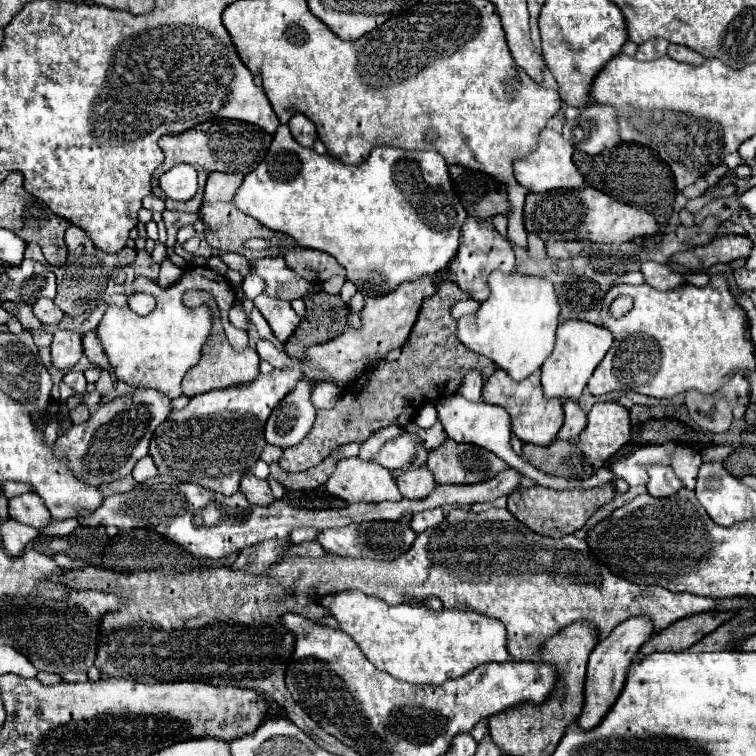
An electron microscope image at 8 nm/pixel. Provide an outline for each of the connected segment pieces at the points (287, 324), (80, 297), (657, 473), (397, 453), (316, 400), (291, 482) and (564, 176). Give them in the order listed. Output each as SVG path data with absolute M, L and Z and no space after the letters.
M268 293L258 295L254 299L254 307L264 315L264 319L272 327L276 339L282 341L282 343L292 335L292 331L300 323L300 317L292 311L292 307L290 307L288 301L270 297Z
M70 225L66 231L66 247L68 247L68 261L62 267L52 267L56 279L58 279L58 295L54 299L54 303L70 317L82 315L90 309L96 307L96 301L102 297L102 293L106 291L106 283L108 283L108 275L114 267L122 267L122 265L130 265L136 259L136 251L124 247L118 253L104 253L100 249L96 249L92 245L92 241L88 239L88 235L76 227Z
M652 465L648 467L648 493L652 497L670 497L682 489L682 481L676 477L670 465Z
M402 433L400 437L386 441L380 447L378 457L372 457L372 461L376 461L380 467L388 471L400 471L414 457L416 457L416 437L412 433Z
M318 383L312 391L312 405L316 409L330 409L338 401L338 387L332 383Z
M330 455L328 459L324 459L320 465L308 469L308 471L302 471L302 473L286 473L278 467L278 463L272 463L270 465L270 477L274 477L280 485L288 487L288 489L316 489L318 485L322 485L334 471L336 467L336 461L334 457Z
M546 127L546 129L542 129L542 133L538 137L538 147L530 155L514 161L514 177L522 187L526 187L532 193L584 187L584 177L580 175L580 171L572 163L572 153L574 153L572 143L562 139L562 135L558 131Z

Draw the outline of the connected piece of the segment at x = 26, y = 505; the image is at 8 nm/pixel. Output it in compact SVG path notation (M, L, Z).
M24 493L24 495L12 497L8 501L8 511L14 521L36 527L36 529L40 529L52 521L52 517L48 515L48 509L34 493Z

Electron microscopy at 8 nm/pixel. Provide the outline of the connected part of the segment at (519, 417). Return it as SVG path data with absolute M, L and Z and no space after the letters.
M496 369L488 381L484 383L482 397L488 403L500 405L508 411L512 419L512 433L522 441L522 443L532 443L532 445L550 445L556 439L556 433L562 427L564 413L562 413L562 401L554 399L548 401L542 395L542 385L540 385L540 373L532 373L524 381L514 381L504 369Z

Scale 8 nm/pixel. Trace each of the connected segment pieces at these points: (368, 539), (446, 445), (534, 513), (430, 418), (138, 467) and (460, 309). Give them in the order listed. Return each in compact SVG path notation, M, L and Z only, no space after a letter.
M372 521L372 523L352 523L336 529L324 529L318 533L316 541L322 545L322 549L330 555L342 555L342 557L370 557L380 561L392 561L400 557L416 539L416 533L398 523L398 521Z
M446 439L438 449L428 453L428 469L436 483L480 483L496 477L508 465L494 453L468 443Z
M610 483L594 489L572 489L572 491L554 491L554 489L534 485L530 489L518 487L516 491L512 491L508 495L508 511L532 531L538 531L550 537L562 537L582 529L588 517L610 499L614 499L614 485Z
M424 403L420 409L418 409L418 413L416 413L416 425L418 427L422 427L422 429L430 429L430 427L434 427L434 423L436 423L436 419L438 419L438 413L436 413L436 407L432 405L432 403Z
M150 455L142 457L142 459L134 465L132 477L134 477L138 483L144 483L144 481L148 481L148 479L154 477L154 475L158 475L158 469L156 469L156 465L154 465L154 461L152 461Z
M464 299L464 301L458 301L452 309L450 309L450 313L452 313L452 317L454 319L460 319L462 315L468 315L468 313L474 313L476 309L478 309L478 301L474 301L474 299Z

